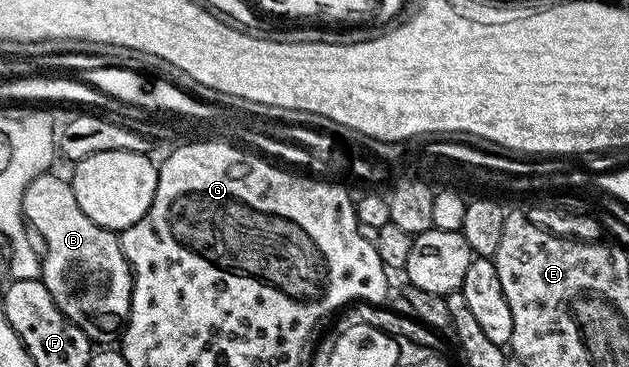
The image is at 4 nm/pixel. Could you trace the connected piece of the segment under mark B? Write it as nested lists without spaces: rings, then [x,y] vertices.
[[[46,174],[37,176],[25,188],[21,199],[21,211],[32,228],[40,232],[47,244],[47,252],[41,261],[41,280],[51,290],[51,298],[55,298],[55,306],[59,306],[61,313],[83,334],[87,334],[90,341],[105,340],[108,336],[116,337],[125,327],[131,310],[131,294],[133,293],[133,270],[121,249],[121,238],[118,233],[109,228],[99,226],[83,214],[77,205],[73,193],[73,185],[61,176]]]

